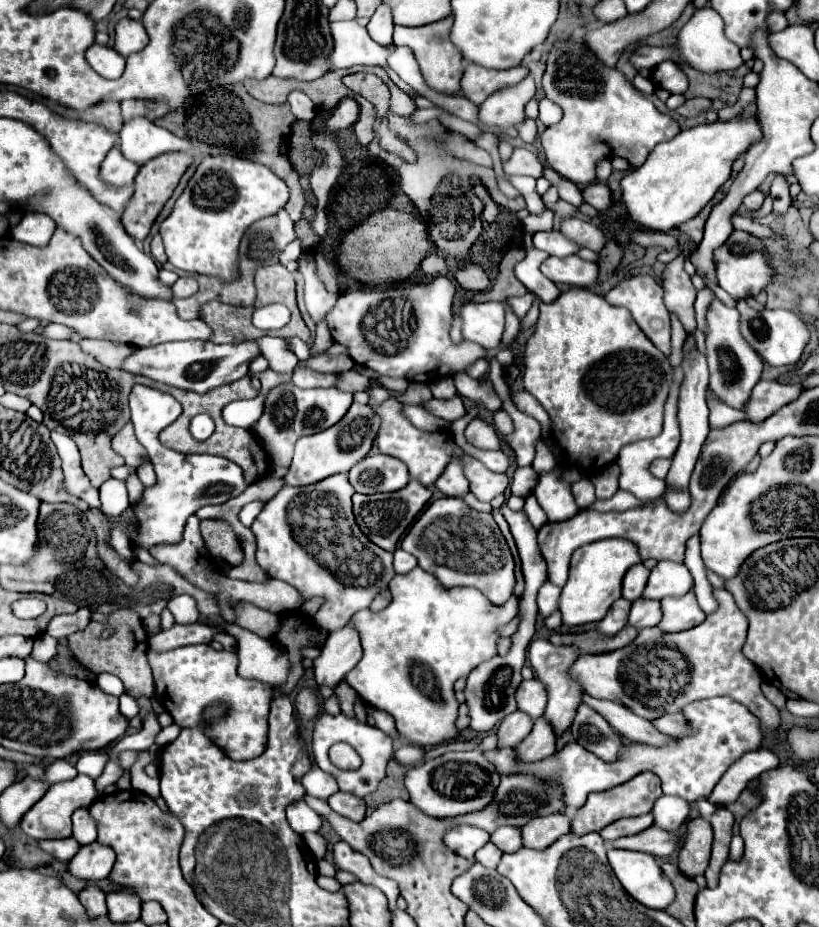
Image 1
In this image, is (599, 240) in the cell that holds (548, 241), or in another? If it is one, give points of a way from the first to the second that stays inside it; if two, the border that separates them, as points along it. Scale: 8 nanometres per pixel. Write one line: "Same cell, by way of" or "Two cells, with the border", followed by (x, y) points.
Two cells, with the border (561, 231), (561, 233), (565, 234), (570, 240), (573, 240), (574, 242), (581, 244), (583, 247)

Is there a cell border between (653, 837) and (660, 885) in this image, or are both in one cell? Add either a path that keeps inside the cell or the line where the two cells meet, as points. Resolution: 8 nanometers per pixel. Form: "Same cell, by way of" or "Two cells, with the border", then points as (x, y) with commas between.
Two cells, with the border (609, 846), (622, 850), (646, 852), (646, 854), (651, 854), (652, 856), (655, 856), (659, 859)

